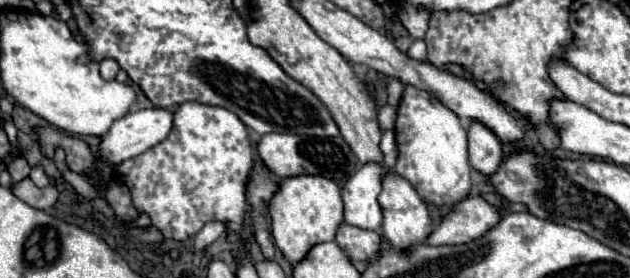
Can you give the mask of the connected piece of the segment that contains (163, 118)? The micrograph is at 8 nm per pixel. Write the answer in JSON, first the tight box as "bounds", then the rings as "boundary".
{"bounds":[98,108,172,164],"boundary":[[[150,108],[150,110],[138,110],[138,112],[128,112],[126,116],[118,118],[106,134],[100,136],[98,152],[100,160],[108,164],[120,164],[132,156],[142,154],[144,150],[152,148],[154,144],[162,142],[172,128],[172,112],[162,110],[162,108]]]}

